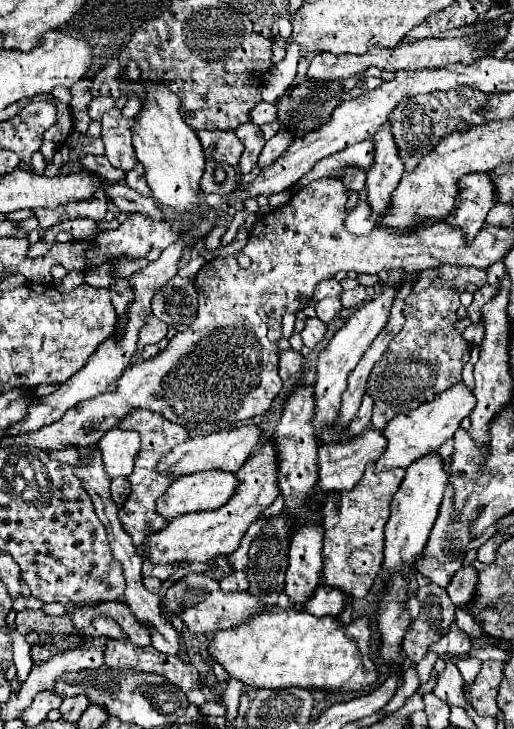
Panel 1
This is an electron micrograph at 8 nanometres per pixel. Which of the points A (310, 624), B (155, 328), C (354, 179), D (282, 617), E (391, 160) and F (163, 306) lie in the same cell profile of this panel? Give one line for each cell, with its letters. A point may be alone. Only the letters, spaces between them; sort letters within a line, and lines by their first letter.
A D
B
C
E
F

